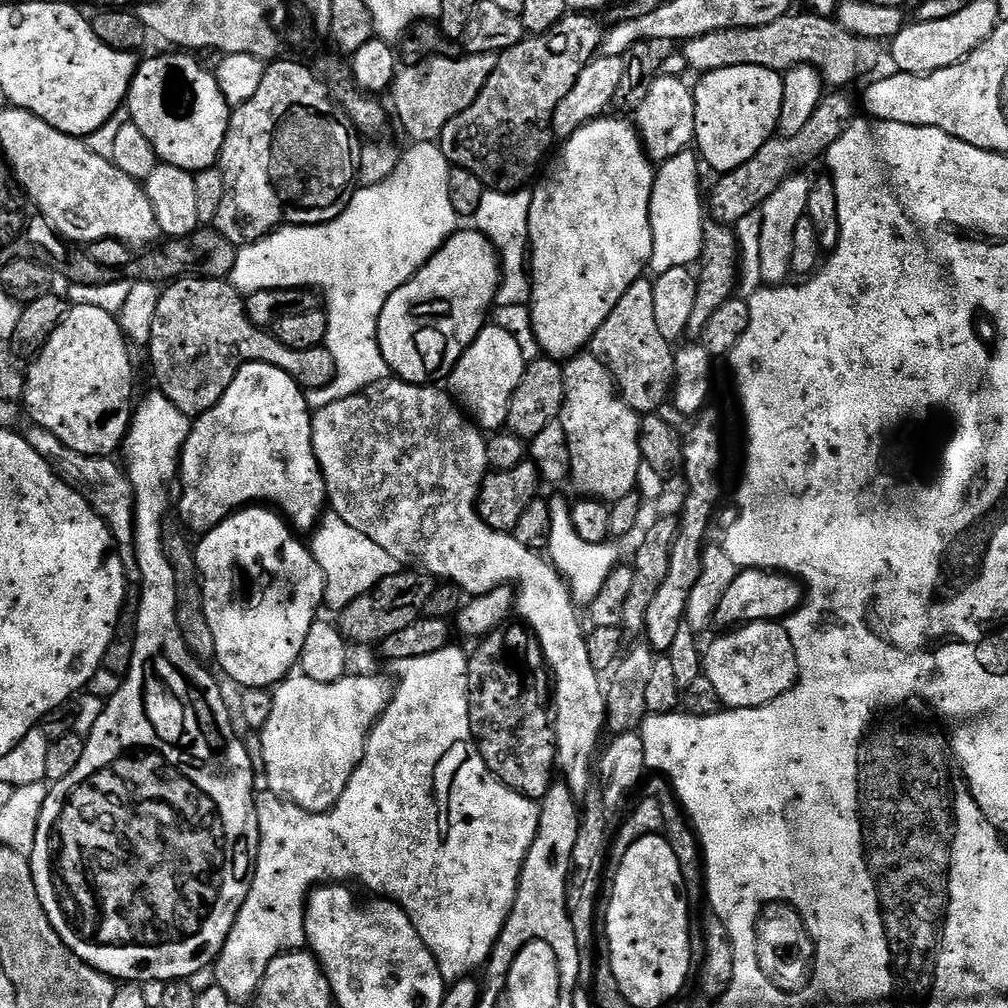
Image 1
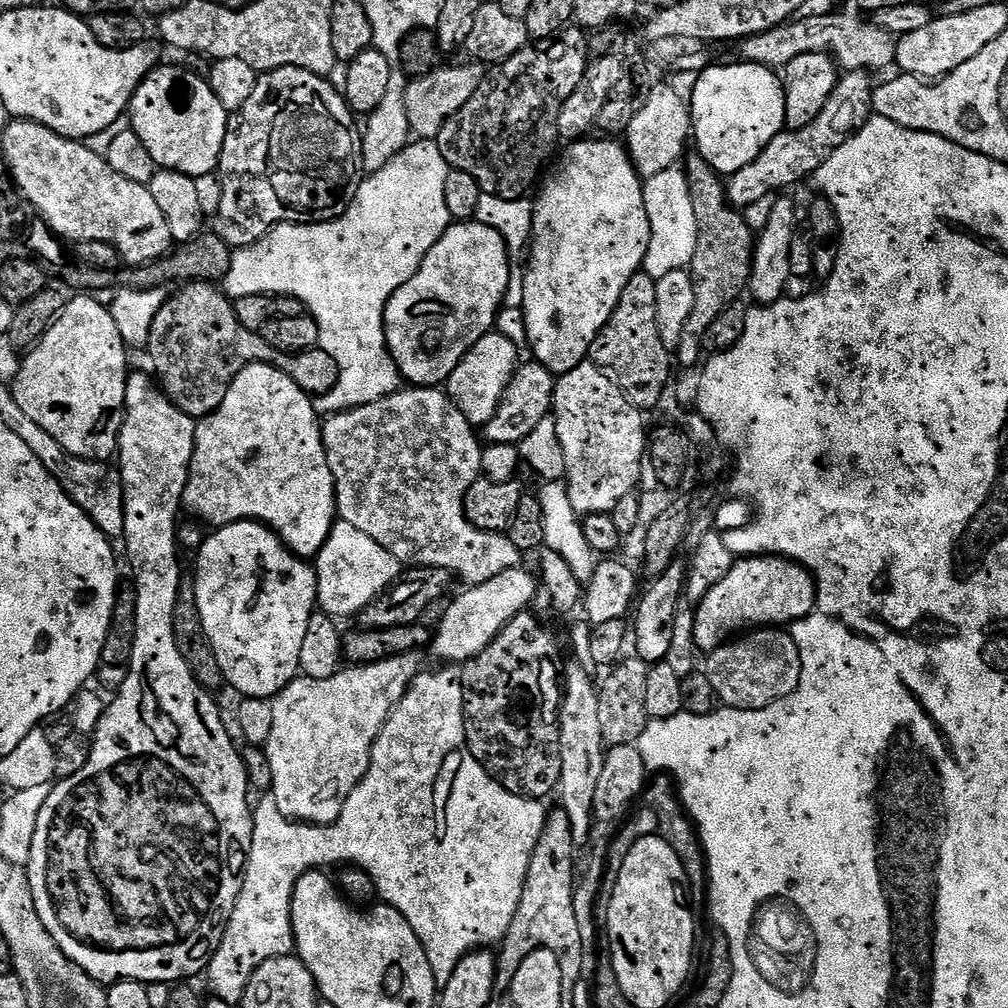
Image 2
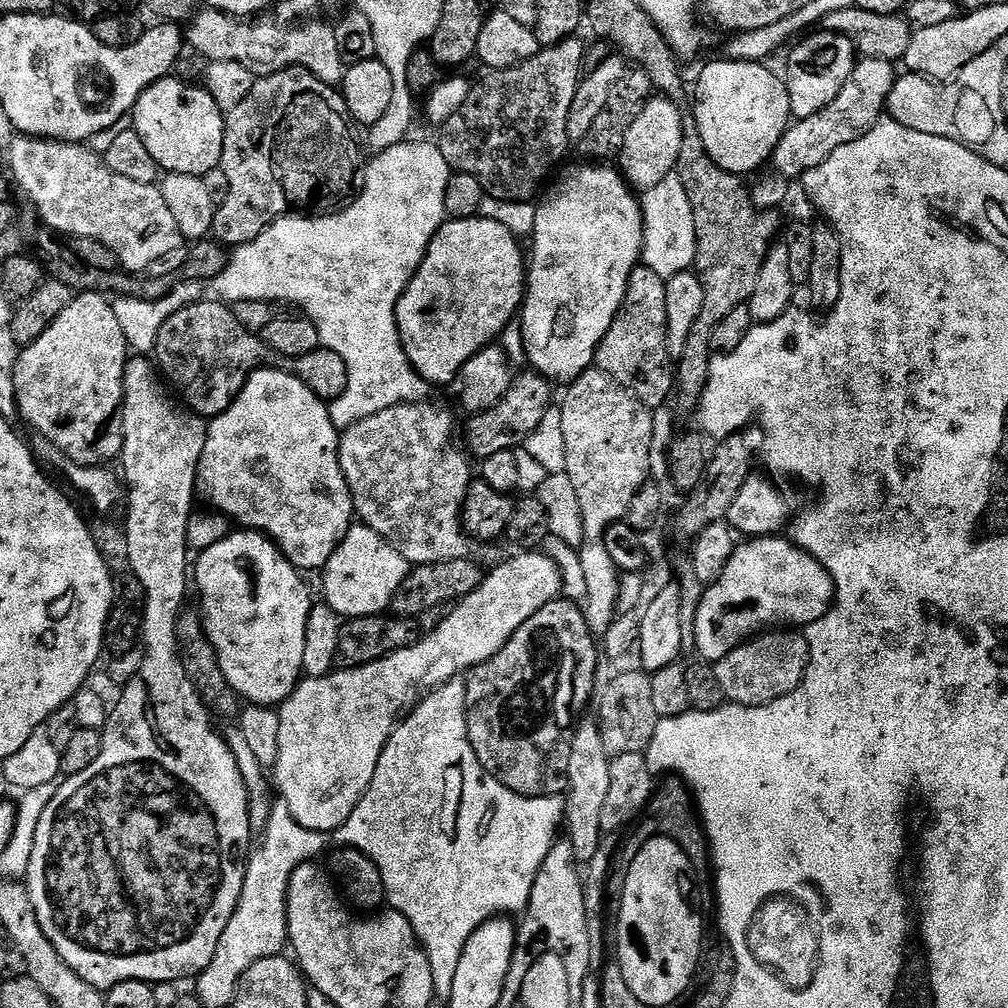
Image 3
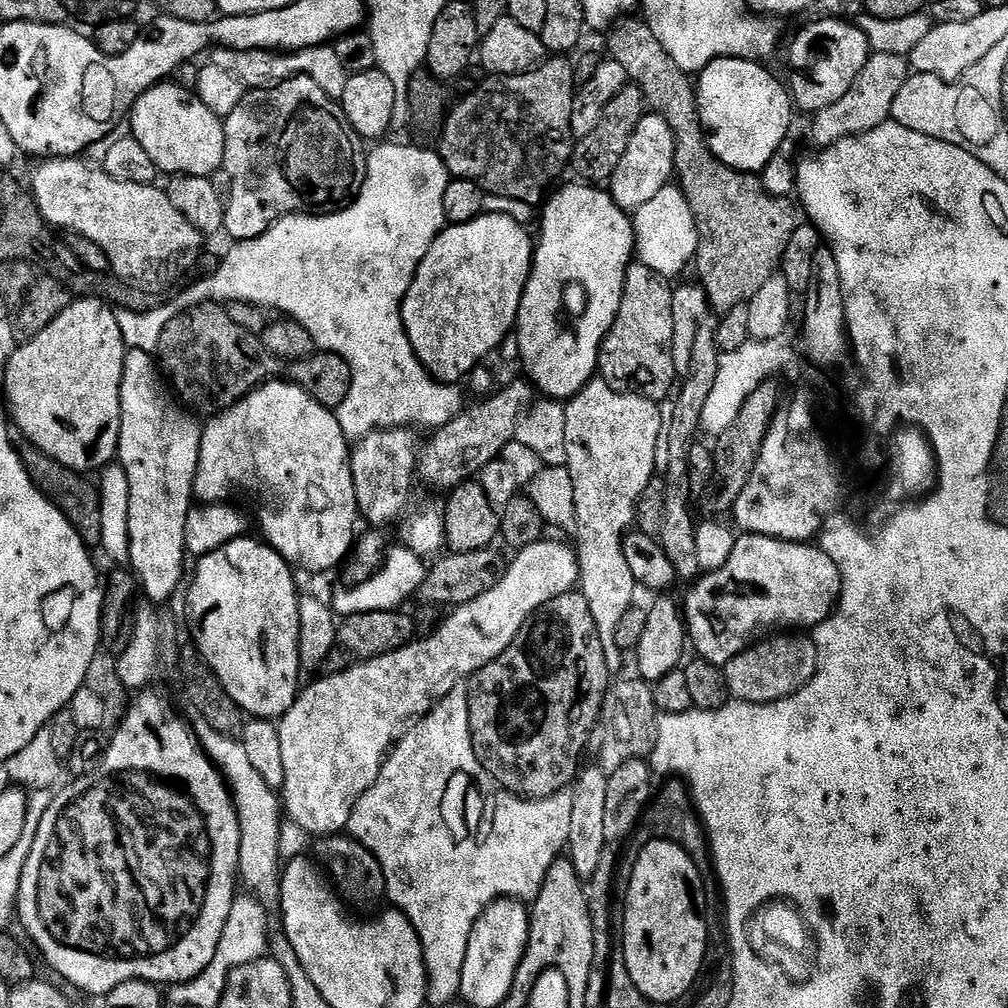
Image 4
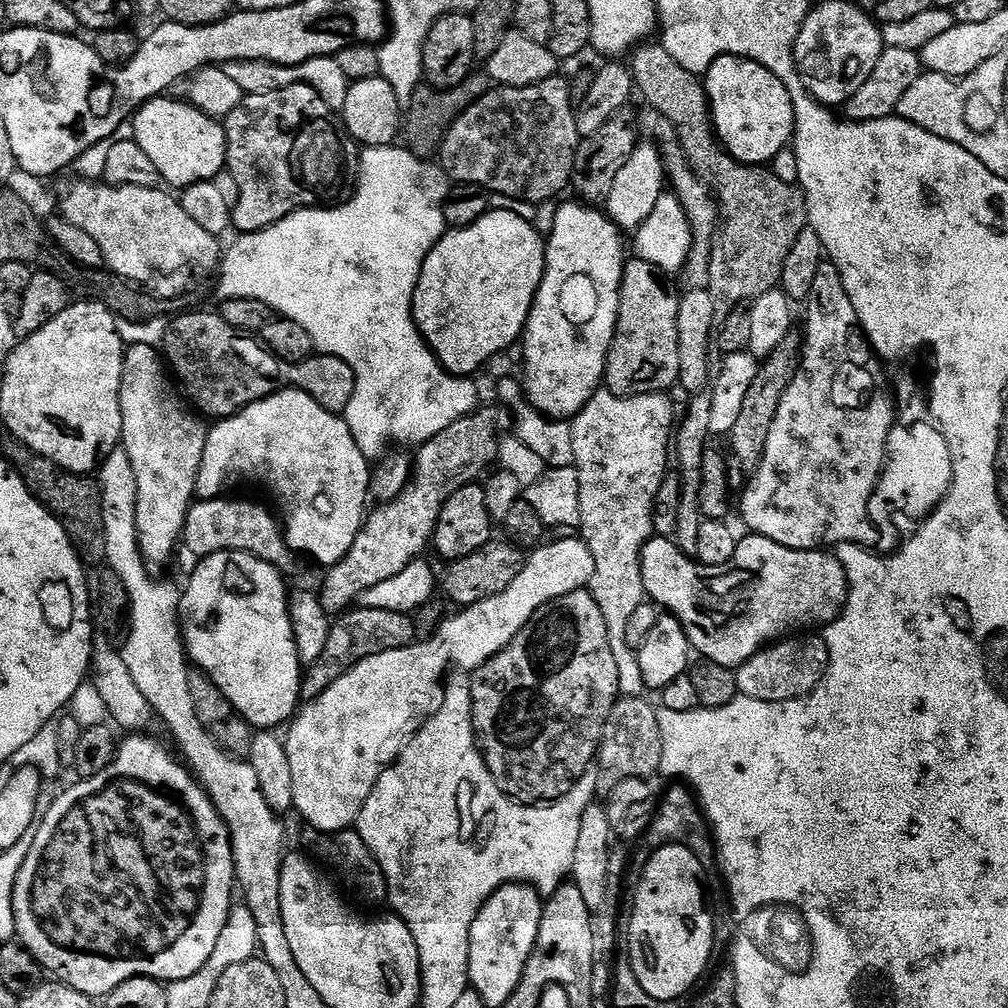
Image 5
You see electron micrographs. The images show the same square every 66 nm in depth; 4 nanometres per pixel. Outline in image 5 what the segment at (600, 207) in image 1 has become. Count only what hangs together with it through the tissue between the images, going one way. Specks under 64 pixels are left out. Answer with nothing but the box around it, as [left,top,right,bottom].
[522,202,626,422]

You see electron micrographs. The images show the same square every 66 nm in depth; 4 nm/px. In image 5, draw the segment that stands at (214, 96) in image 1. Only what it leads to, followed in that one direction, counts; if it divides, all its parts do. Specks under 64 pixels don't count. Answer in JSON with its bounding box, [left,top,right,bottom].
[132,99,228,190]

